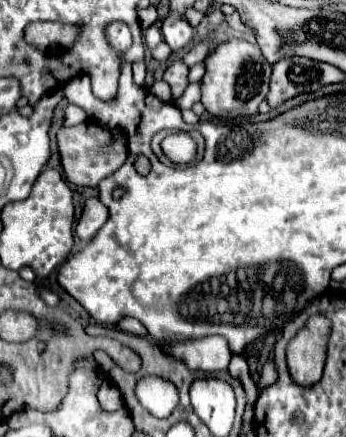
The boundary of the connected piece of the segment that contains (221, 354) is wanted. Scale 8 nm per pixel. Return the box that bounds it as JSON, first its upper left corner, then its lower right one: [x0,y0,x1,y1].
[162,337,232,371]

